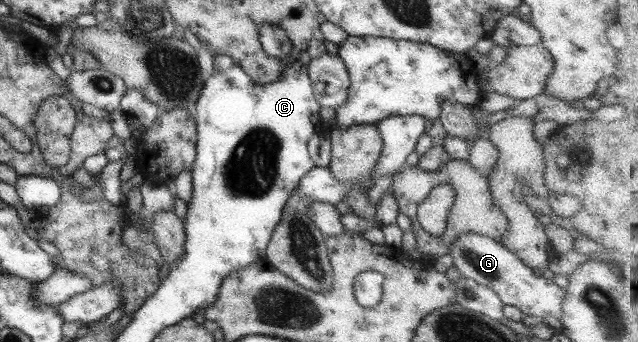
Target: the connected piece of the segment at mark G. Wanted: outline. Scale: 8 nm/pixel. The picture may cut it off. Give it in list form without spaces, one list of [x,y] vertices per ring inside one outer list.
[[[472,232],[460,234],[448,248],[448,255],[452,259],[452,265],[457,267],[464,278],[472,279],[475,283],[488,287],[503,305],[516,307],[524,316],[534,315],[540,319],[555,317],[559,320],[563,315],[561,307],[567,293],[565,289],[554,285],[548,273],[535,277],[532,270],[520,262],[520,259],[489,237]]]

